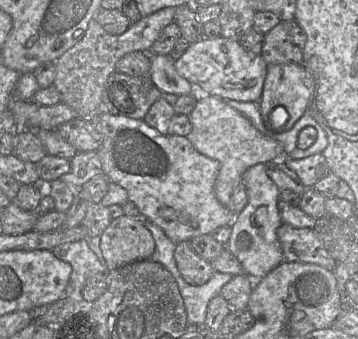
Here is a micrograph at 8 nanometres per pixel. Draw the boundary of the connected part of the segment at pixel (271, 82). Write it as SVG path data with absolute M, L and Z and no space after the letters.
M287 63L268 65L259 108L266 129L281 133L289 131L308 111L312 94L312 77L303 64Z

